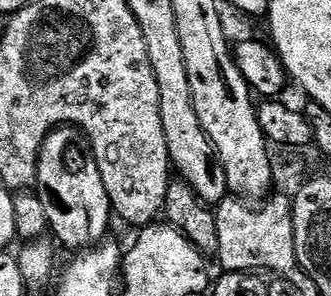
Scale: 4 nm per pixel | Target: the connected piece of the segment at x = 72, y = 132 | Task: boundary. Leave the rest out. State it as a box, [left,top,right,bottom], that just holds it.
[36,127,112,252]

